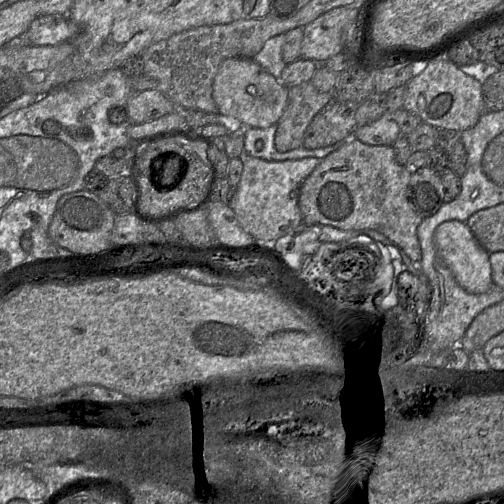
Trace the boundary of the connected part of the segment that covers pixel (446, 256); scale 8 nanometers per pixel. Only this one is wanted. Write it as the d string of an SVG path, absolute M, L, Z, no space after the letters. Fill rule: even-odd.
M443 222L435 230L434 242L456 281L468 293L482 294L493 286L492 268L489 260L490 253L480 245L466 222Z

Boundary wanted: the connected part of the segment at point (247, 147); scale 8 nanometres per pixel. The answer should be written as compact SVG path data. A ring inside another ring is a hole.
M277 124L268 128L245 128L244 152L251 157L266 161L299 160L307 157L322 160L347 142L347 140L341 140L333 145L312 150L300 147L287 152L279 152L274 144L276 130Z

